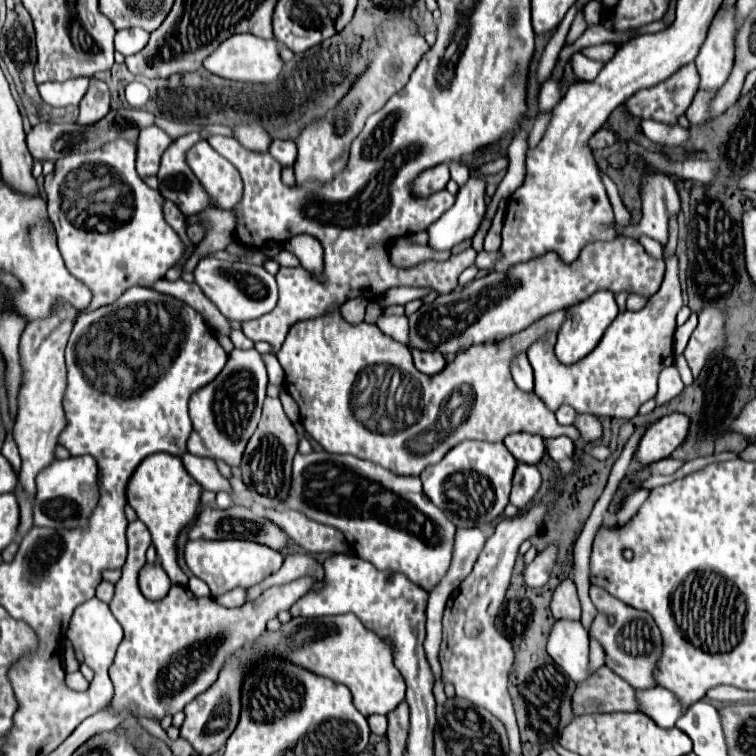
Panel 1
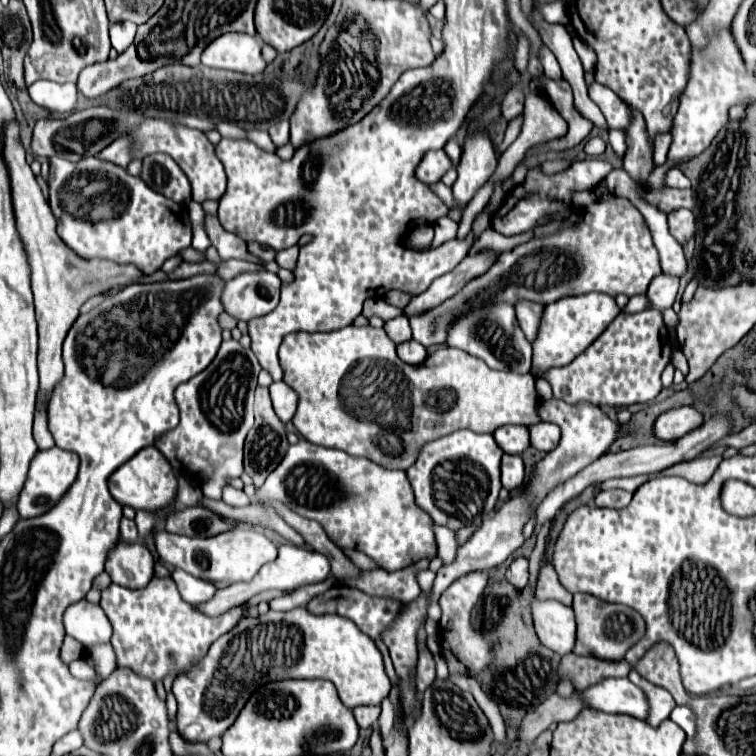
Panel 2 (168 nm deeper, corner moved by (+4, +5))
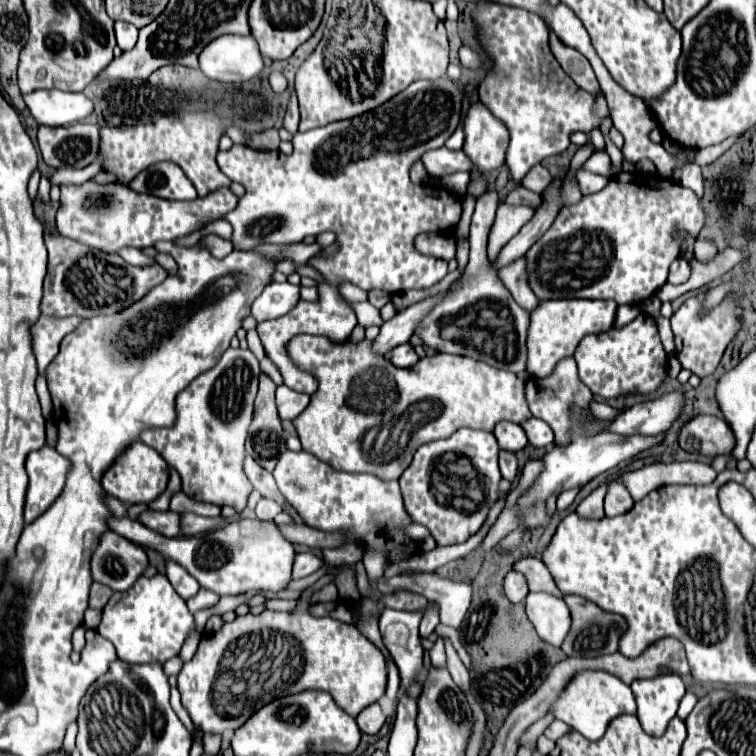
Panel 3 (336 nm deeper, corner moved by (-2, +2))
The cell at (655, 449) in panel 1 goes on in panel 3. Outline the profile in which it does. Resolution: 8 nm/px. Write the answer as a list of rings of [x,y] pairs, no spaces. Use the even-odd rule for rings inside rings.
[[[698,414],[680,428],[678,442],[686,452],[720,456],[730,454],[736,440],[730,426],[722,418]]]

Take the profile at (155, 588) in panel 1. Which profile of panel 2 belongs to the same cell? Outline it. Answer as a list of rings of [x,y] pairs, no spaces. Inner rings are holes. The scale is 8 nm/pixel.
[[[120,539],[114,551],[108,551],[104,571],[110,575],[112,583],[140,589],[154,575],[154,559],[142,543],[126,543]]]

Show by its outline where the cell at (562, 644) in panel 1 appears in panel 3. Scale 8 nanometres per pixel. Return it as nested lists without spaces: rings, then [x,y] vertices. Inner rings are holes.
[[[530,592],[526,596],[526,614],[544,642],[556,648],[562,646],[572,626],[570,610],[562,598],[546,592]]]

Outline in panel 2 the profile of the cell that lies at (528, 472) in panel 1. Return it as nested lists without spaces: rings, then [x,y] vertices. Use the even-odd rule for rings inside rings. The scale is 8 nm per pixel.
[[[504,453],[500,471],[502,471],[502,485],[508,491],[518,489],[524,483],[524,463],[522,463],[520,455],[506,455]]]

